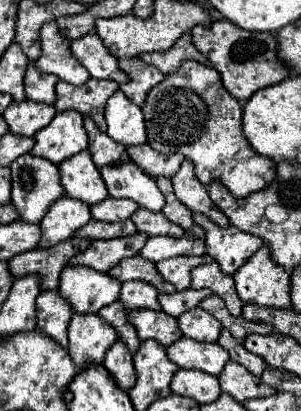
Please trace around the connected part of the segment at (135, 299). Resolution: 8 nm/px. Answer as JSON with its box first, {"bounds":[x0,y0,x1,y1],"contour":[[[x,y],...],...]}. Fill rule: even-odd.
{"bounds":[119,281,161,311],"contour":[[[127,281],[121,287],[119,299],[123,301],[127,311],[131,311],[131,309],[155,309],[157,311],[157,309],[161,309],[157,295],[159,295],[159,291],[145,281]]]}

